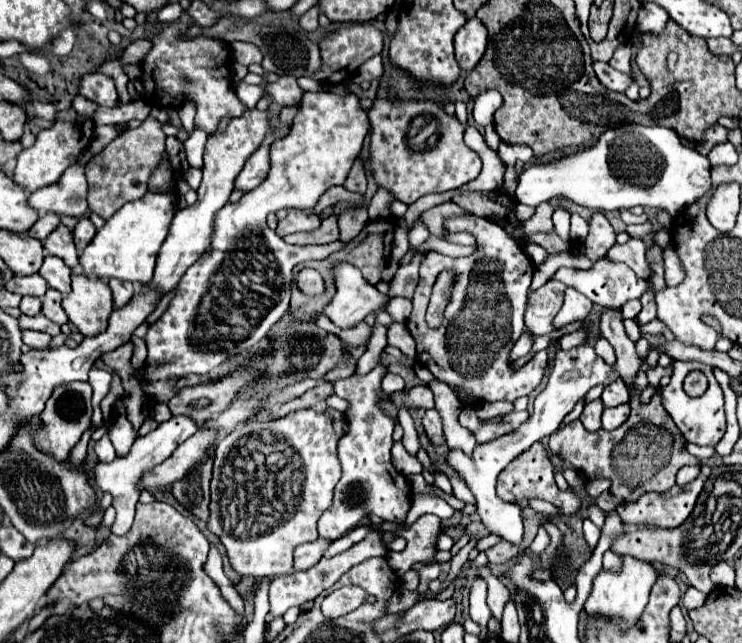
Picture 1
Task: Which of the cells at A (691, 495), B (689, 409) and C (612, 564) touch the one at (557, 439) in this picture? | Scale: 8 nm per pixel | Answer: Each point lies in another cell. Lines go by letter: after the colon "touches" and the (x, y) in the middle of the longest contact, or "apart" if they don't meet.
A: touches (647, 492)
B: touches (667, 410)
C: apart

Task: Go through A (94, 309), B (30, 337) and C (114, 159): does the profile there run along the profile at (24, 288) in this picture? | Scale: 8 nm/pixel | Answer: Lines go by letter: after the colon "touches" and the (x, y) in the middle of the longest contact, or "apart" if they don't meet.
A: apart
B: apart
C: apart

